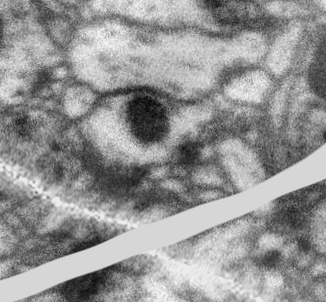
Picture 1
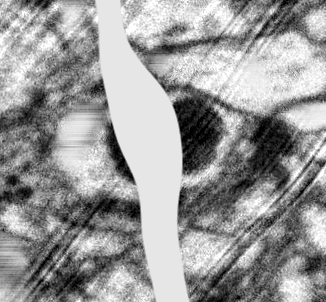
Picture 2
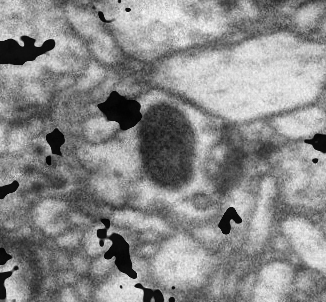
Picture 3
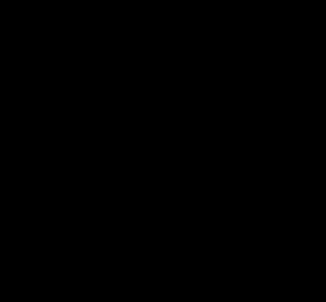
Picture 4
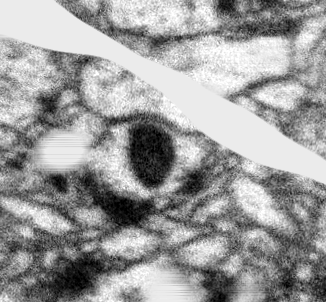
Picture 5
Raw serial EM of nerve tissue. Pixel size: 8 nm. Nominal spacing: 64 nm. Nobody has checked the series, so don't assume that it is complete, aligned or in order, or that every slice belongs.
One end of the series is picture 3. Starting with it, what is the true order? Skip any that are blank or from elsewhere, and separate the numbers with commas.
3, 2, 5, 1

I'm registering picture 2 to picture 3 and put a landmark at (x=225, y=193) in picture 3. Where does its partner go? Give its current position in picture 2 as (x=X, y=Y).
(x=248, y=187)

